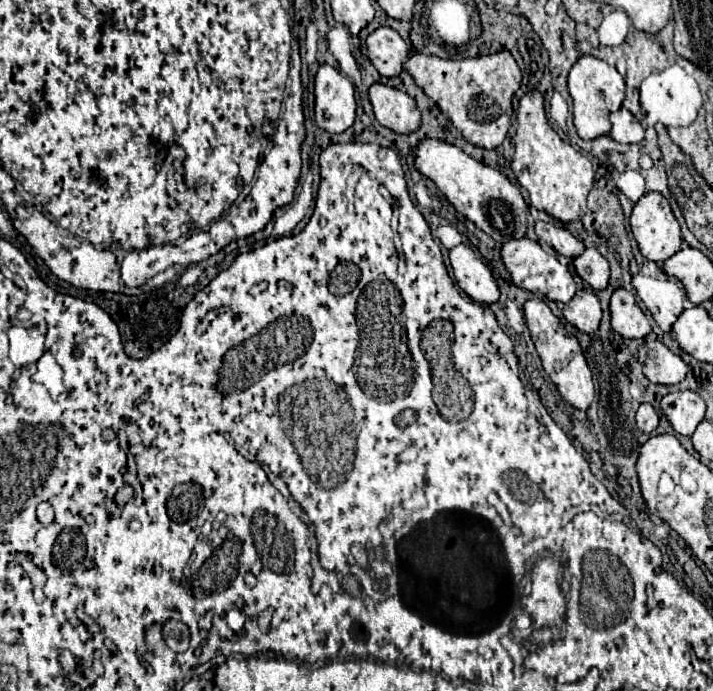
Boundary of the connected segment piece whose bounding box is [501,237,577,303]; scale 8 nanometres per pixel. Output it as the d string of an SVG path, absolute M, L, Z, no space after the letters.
M527 237L523 239L511 239L507 243L503 243L501 247L501 259L505 263L505 269L511 277L511 281L515 285L521 285L525 277L529 275L545 275L547 277L547 299L551 301L557 301L557 303L567 303L569 299L573 299L577 287L575 287L575 281L569 273L569 269L555 257L555 255L549 255L545 253L537 241L531 241Z

